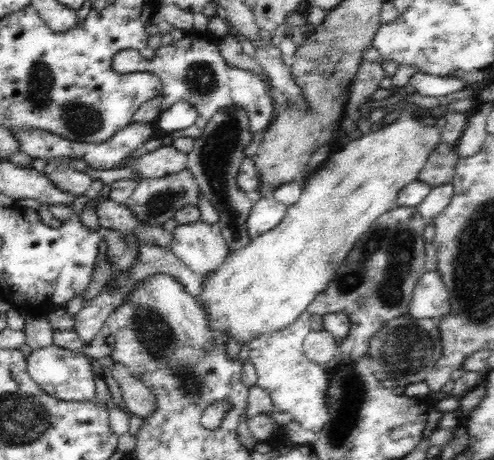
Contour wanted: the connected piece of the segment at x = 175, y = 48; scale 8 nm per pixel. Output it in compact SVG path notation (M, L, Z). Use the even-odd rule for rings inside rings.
M193 31L170 45L159 47L151 59L136 56L136 54L120 54L114 60L116 72L134 72L134 70L148 70L160 77L163 88L161 90L162 111L169 110L178 102L188 102L198 114L195 124L183 131L172 132L173 139L190 137L198 140L206 128L206 124L214 119L220 110L226 108L242 108L249 117L249 131L253 137L259 137L274 120L278 107L269 92L270 86L262 77L252 71L237 69L230 66L222 58L219 49L220 38L207 32L197 35Z

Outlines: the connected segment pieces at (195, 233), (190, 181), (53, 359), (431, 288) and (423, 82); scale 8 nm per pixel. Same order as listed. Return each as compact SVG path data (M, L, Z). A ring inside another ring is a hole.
M196 220L190 224L178 225L172 232L172 238L171 252L199 277L208 276L213 269L225 262L229 254L228 245L222 238L217 224L208 225L201 220Z
M186 169L166 178L148 178L148 180L138 181L134 193L124 206L132 211L137 222L155 227L164 224L170 218L174 219L174 214L184 206L198 206L200 195L196 178L190 170Z
M50 344L46 348L36 348L25 357L25 370L28 371L32 382L49 396L57 399L80 403L82 400L92 400L92 397L96 395L96 380L92 363L82 353L60 348L56 344Z
M426 271L416 282L409 306L409 316L441 318L448 312L451 298L438 271Z
M415 72L408 82L415 92L422 96L446 96L465 88L467 82L462 78L450 76L432 76L423 72Z

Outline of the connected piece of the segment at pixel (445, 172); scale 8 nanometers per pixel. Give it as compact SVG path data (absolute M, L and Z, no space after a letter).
M441 143L430 154L417 181L428 184L431 188L452 183L459 160L454 145Z

